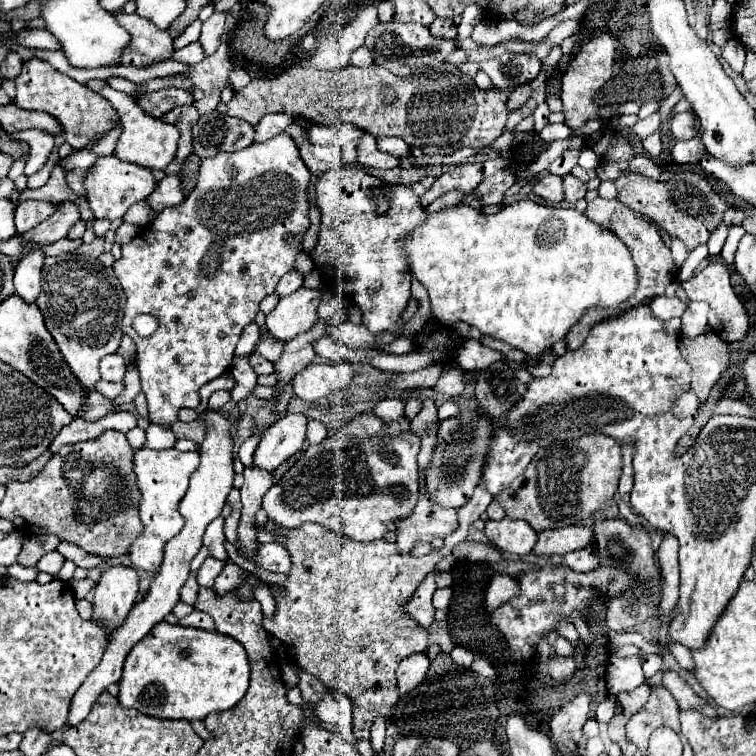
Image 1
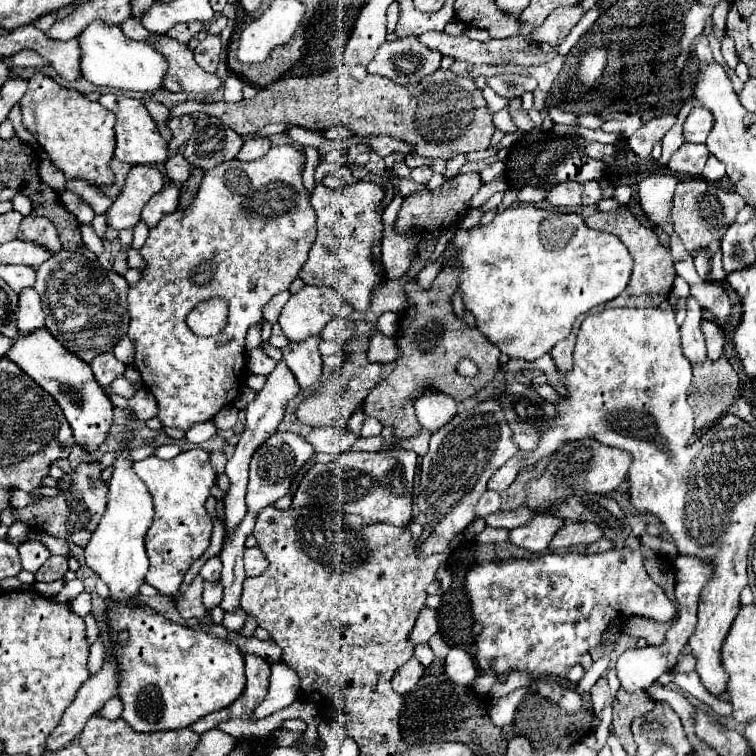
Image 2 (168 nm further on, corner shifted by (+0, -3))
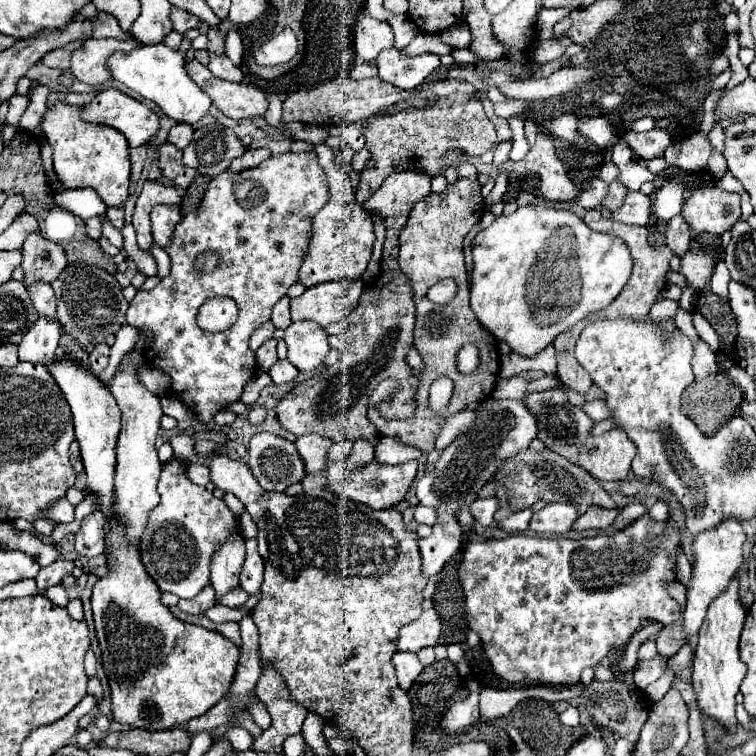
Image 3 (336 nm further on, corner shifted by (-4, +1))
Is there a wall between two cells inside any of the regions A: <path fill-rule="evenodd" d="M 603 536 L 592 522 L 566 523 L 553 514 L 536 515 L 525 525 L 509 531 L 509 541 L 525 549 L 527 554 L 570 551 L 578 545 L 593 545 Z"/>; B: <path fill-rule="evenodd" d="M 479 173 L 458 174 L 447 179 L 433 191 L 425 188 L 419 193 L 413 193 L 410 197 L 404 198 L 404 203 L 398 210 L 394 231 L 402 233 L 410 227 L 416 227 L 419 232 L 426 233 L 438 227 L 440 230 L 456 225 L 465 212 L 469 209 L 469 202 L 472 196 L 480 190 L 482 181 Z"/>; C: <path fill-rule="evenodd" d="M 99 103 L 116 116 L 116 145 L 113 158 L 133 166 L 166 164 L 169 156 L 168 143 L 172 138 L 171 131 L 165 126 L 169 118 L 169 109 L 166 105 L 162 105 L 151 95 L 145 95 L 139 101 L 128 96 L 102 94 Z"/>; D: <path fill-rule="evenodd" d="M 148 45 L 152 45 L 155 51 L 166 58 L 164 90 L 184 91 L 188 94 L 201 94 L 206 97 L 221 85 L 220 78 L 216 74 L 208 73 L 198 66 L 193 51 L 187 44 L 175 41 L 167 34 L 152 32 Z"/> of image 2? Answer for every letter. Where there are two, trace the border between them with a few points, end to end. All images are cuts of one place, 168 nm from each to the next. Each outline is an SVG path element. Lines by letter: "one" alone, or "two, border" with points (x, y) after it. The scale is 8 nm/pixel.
A: two, border (564, 522), (549, 540), (547, 544), (548, 550)
B: one
C: two, border (141, 101), (156, 123), (159, 132), (168, 141)
D: one

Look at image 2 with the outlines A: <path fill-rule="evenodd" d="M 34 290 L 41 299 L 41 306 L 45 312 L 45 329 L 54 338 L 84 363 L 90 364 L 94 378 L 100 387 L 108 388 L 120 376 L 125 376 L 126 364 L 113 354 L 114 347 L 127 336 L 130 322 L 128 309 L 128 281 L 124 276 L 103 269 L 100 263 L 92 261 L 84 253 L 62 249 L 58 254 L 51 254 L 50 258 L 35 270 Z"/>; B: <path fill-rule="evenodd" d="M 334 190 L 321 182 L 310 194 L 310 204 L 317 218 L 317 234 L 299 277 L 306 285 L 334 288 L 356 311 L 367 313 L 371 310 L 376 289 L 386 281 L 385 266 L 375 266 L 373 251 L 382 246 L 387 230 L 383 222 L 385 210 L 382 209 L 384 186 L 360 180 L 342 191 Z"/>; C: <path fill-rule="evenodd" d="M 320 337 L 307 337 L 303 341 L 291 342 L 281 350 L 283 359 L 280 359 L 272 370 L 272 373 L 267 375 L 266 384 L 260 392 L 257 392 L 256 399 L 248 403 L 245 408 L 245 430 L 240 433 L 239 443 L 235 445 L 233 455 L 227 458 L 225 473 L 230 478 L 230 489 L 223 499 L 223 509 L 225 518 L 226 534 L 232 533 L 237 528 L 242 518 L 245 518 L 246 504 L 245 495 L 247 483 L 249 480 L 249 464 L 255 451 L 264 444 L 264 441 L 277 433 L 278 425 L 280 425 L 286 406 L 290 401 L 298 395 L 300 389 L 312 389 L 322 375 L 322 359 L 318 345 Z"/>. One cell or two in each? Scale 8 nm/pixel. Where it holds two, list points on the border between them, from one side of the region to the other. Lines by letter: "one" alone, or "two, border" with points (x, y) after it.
A: two, border (112, 353), (101, 352), (89, 363)
B: one
C: two, border (283, 358), (292, 373), (300, 388)

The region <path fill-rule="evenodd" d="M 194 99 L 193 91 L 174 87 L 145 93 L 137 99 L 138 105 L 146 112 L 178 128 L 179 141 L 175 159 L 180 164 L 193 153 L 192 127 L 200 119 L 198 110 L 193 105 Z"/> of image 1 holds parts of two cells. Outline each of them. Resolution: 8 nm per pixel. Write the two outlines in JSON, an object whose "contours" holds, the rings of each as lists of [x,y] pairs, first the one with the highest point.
{"contours":[[[[168,87],[157,92],[145,93],[137,99],[138,105],[152,116],[162,119],[175,106],[193,105],[194,93],[191,90]]],[[[194,105],[175,106],[162,116],[162,121],[167,124],[174,124],[179,131],[179,141],[177,144],[177,152],[175,154],[176,162],[183,162],[193,153],[192,150],[192,127],[198,120],[200,115]]]]}

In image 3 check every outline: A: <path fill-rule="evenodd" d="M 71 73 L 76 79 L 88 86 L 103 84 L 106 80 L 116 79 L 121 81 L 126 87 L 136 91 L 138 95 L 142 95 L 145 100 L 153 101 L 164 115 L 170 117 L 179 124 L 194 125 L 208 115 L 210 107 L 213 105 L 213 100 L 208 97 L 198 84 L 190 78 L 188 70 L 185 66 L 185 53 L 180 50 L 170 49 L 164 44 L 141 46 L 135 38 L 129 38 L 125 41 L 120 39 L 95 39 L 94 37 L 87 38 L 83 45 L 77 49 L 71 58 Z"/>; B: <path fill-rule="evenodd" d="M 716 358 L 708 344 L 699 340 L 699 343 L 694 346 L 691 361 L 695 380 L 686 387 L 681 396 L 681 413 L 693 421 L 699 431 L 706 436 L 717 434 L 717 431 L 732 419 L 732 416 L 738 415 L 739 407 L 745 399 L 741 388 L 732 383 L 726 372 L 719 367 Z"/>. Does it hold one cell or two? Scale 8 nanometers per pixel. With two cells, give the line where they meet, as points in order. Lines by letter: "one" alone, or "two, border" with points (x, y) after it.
A: two, border (141, 46), (129, 53), (115, 51), (106, 60), (106, 65), (112, 76)
B: two, border (721, 370), (716, 374), (695, 380)

